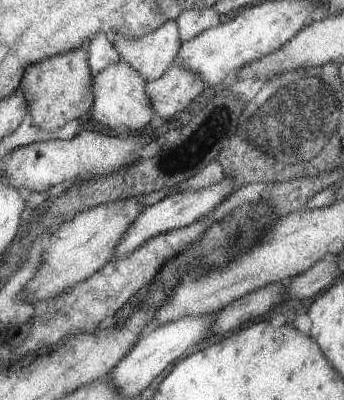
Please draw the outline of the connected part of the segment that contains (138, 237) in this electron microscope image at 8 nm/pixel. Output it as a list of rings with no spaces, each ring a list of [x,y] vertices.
[[[236,176],[224,178],[213,184],[211,187],[193,190],[182,189],[173,195],[166,195],[154,205],[147,206],[140,211],[140,214],[129,224],[125,230],[125,234],[121,236],[118,241],[117,247],[114,249],[112,259],[125,259],[132,254],[139,246],[142,246],[147,240],[158,236],[159,234],[176,230],[185,226],[190,226],[194,221],[200,220],[205,217],[210,211],[213,211],[226,197],[225,190],[227,188],[237,187],[235,183]]]

